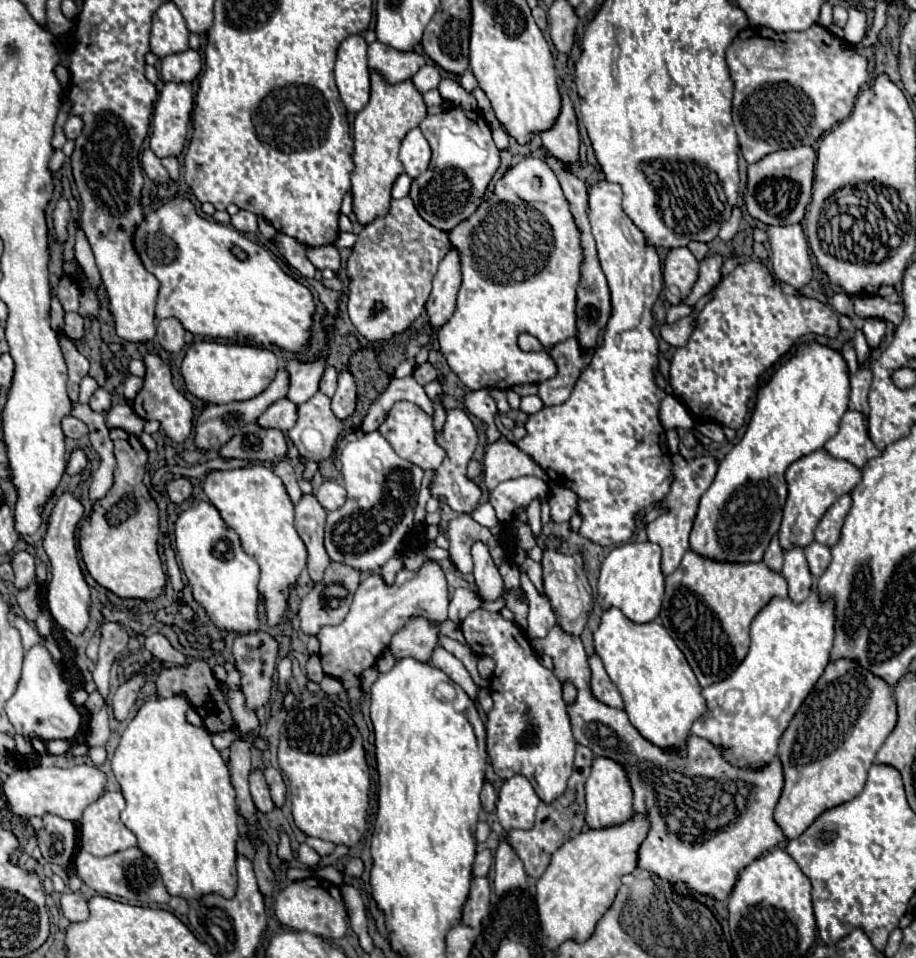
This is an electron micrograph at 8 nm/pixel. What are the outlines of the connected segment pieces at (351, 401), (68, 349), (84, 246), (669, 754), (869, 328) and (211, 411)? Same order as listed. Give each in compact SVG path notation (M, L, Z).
M341 371L339 373L339 387L331 399L331 409L337 419L347 419L355 411L355 381L351 373Z
M59 335L59 343L67 361L67 369L69 369L69 381L67 381L67 393L71 399L77 399L79 393L79 383L81 379L87 375L89 371L89 361L77 351L75 343L67 337L67 335Z
M77 231L75 259L77 259L79 267L83 269L83 273L87 275L87 279L91 281L91 287L95 291L99 287L99 283L101 283L101 277L99 277L99 271L97 271L97 265L95 265L95 259L93 259L93 253L91 253L91 247L89 247L89 241L85 239L83 231Z
M555 625L547 637L545 637L545 639L541 639L539 642L536 642L536 639L531 639L528 635L527 637L531 641L531 644L537 653L545 653L545 655L549 655L549 657L553 659L553 673L555 673L555 677L557 677L563 685L565 685L565 683L573 683L573 685L575 685L575 689L577 689L577 697L575 697L575 701L567 705L567 711L569 711L569 719L571 719L571 729L573 729L573 737L575 737L575 741L577 741L579 745L587 745L589 749L593 749L593 753L595 753L595 755L603 755L603 757L609 757L609 759L613 759L613 761L621 763L621 765L625 767L627 777L629 777L631 787L633 787L633 795L635 795L633 809L635 809L635 811L647 811L647 813L649 813L651 831L649 831L649 837L647 837L647 839L641 843L641 847L639 847L639 867L641 867L641 869L653 871L653 873L657 873L659 877L665 877L667 881L673 881L673 883L677 883L677 881L685 881L691 893L711 895L711 897L715 897L715 899L719 899L719 901L725 901L725 899L729 897L729 893L731 893L731 889L733 889L735 881L737 881L739 871L741 871L745 865L749 865L749 861L753 861L753 859L757 859L757 857L765 855L769 849L773 849L773 847L777 847L777 845L783 845L783 843L787 841L787 837L785 837L783 829L781 829L781 827L777 825L777 821L773 819L773 809L775 809L775 805L777 805L779 797L781 797L783 783L785 783L785 777L783 777L783 765L781 765L781 759L779 759L779 757L775 757L771 763L763 765L761 769L741 769L741 767L737 767L737 765L729 763L729 761L723 757L723 749L721 749L719 745L713 745L711 741L701 739L701 737L697 737L697 735L689 735L689 737L687 737L687 741L685 741L685 745L683 745L683 747L679 747L679 749L685 749L685 755L677 755L677 751L679 751L679 749L661 749L661 747L653 745L651 741L647 741L647 739L645 739L645 737L643 737L643 735L641 735L641 733L639 733L639 731L637 731L637 729L629 723L627 713L625 713L623 709L609 707L609 705L605 705L605 703L601 703L599 699L595 699L595 697L593 697L591 687L589 687L591 671L589 671L587 655L585 655L585 649L583 649L583 643L581 643L581 639L579 639L579 637L575 637L575 635L567 633L561 625Z
M869 317L863 325L863 333L867 337L867 343L871 347L877 347L885 335L885 319L881 317Z
M281 367L275 375L275 379L269 383L269 387L259 393L253 399L247 401L235 401L235 403L225 403L225 405L207 405L203 409L203 413L199 415L197 423L195 423L195 443L203 449L219 449L221 445L225 445L235 433L239 433L247 423L253 423L259 419L259 415L275 401L279 401L281 397L285 397L289 391L289 373L285 367Z

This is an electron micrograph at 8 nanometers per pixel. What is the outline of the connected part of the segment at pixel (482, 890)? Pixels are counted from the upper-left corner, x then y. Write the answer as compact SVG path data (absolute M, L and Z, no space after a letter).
M477 877L471 883L471 891L469 897L463 905L463 913L461 913L461 925L473 927L477 929L481 925L481 919L487 915L489 911L489 881L485 877Z

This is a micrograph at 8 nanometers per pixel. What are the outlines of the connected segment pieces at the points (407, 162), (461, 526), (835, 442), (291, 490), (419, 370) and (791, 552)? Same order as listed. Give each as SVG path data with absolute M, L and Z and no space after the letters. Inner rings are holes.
M411 129L403 143L401 143L401 151L399 151L399 159L405 167L405 173L409 177L419 177L427 167L429 167L429 161L431 161L431 149L429 149L429 143L427 139L423 137L421 129Z
M459 515L453 521L447 523L447 537L449 537L449 557L453 561L453 565L461 571L461 573L471 573L473 569L473 561L471 561L471 543L481 539L491 547L491 555L495 559L495 563L499 565L507 553L511 553L511 545L505 549L487 527L481 527L479 523L475 523L469 515Z
M851 409L843 415L837 435L825 443L825 449L833 457L845 459L857 467L863 467L869 459L879 455L879 449L873 445L867 433L865 415L861 411Z
M279 459L279 461L273 465L273 471L275 471L275 473L281 477L281 481L285 483L291 501L297 503L303 493L301 493L301 489L299 489L299 483L297 483L297 477L295 477L295 473L293 473L291 463L289 463L287 459Z
M423 363L423 365L415 367L413 377L415 377L415 381L417 381L419 385L425 385L425 383L437 379L437 371L435 371L435 367L433 367L431 363Z
M793 545L791 549L787 549L783 553L783 569L781 569L783 577L789 583L789 597L793 601L803 601L809 593L811 593L811 585L813 585L813 577L809 573L803 549Z

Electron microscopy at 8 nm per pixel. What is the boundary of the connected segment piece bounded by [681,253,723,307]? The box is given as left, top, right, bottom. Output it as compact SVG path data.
M719 253L707 255L707 257L699 263L699 279L695 281L691 293L689 293L681 303L693 307L703 295L711 293L713 285L717 285L717 281L721 279L721 265L723 265L723 257L721 257Z

